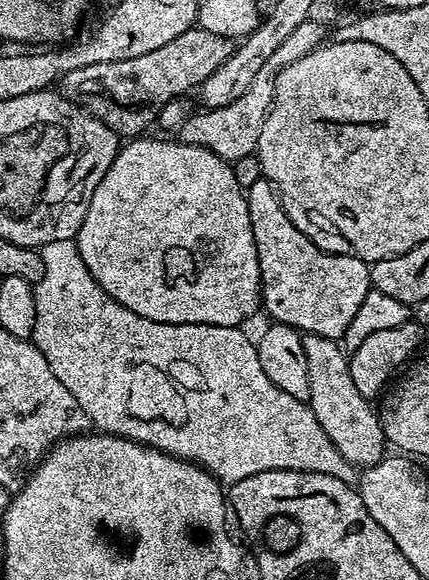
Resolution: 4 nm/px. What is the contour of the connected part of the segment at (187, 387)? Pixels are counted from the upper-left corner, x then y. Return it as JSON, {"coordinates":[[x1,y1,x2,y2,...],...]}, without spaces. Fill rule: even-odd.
{"coordinates":[[74,239,48,241,48,245,44,245,40,250,44,261,44,277,40,277,40,281,34,284,36,329,32,336,32,342,35,347,40,349,40,353,44,353,44,361,48,361,48,369,52,369,52,373,56,373,56,378,64,385,64,389,68,389,68,393,72,393,72,397,76,397,76,401,80,401,80,409,84,409,91,424,99,432,119,435,134,443,143,443,146,447,154,447,157,451,175,455,177,459,188,459,191,463,205,467,206,472,223,485,244,481,244,477,252,477,256,473,275,471,276,469,328,473,328,477,336,477,351,485,357,482,358,475,355,468,347,459,343,458,339,451,331,448,328,433,322,432,320,421,314,419,314,414,308,410,307,404,298,402,296,397,282,394,280,389,276,389,276,385,272,385,272,381,268,381,268,377,260,365,255,340,249,339,242,327,148,321,148,317,140,317,140,313,132,313,132,309,120,305,112,296,104,293,104,289,92,277,92,273,88,273,84,261,80,257,78,244]]}

